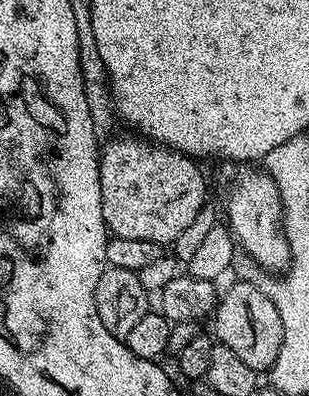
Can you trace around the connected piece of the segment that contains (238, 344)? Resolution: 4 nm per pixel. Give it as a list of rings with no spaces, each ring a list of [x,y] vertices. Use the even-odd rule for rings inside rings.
[[[254,281],[235,282],[220,293],[219,305],[215,308],[214,337],[218,345],[229,348],[244,364],[249,364],[257,372],[270,371],[271,365],[281,352],[281,316],[273,300]],[[219,337],[219,338],[218,338]]]

